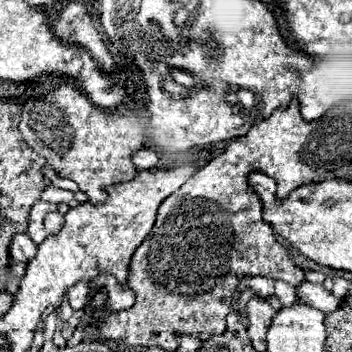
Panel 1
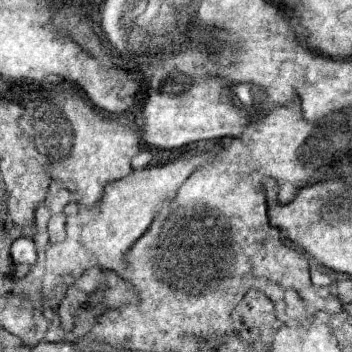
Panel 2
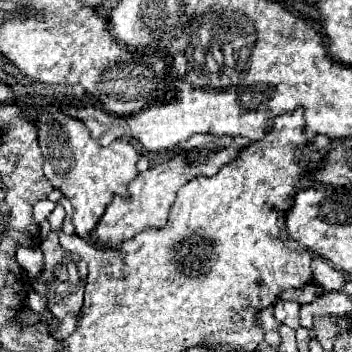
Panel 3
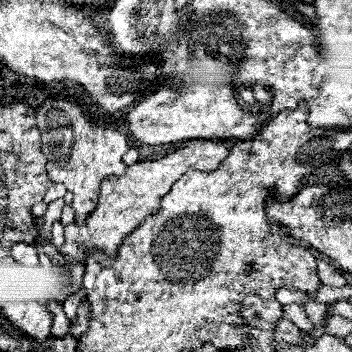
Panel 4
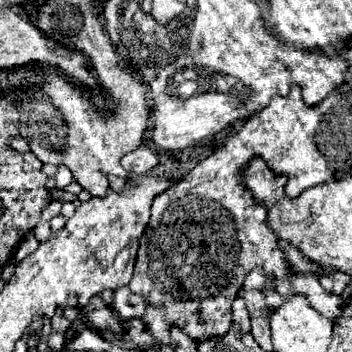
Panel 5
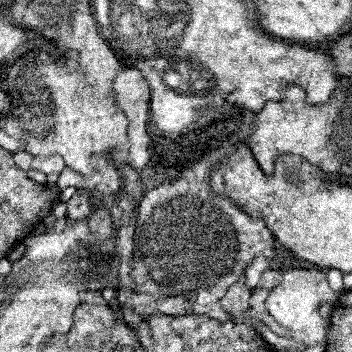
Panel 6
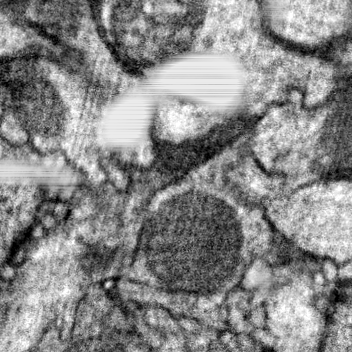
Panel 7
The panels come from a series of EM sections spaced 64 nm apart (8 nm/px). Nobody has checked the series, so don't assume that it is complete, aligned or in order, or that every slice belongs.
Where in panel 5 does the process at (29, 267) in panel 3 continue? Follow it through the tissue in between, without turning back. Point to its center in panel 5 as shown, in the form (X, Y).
(29, 245)

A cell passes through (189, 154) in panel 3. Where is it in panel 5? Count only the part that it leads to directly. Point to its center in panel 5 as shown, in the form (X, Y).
(99, 247)

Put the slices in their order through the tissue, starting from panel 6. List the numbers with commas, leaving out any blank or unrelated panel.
6, 7, 5, 1, 2, 4, 3

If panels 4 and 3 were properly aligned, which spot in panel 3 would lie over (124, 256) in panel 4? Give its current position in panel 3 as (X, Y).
(128, 260)

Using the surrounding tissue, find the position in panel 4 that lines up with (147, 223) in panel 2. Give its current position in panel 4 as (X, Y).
(140, 216)

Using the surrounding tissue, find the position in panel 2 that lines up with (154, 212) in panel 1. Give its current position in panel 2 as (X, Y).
(150, 209)

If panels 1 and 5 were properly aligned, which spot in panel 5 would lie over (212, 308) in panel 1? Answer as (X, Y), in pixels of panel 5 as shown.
(217, 311)

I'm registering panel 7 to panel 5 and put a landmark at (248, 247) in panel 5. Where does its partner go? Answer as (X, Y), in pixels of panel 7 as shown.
(249, 242)

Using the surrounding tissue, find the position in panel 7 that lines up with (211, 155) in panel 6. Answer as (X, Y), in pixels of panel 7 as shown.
(214, 158)

